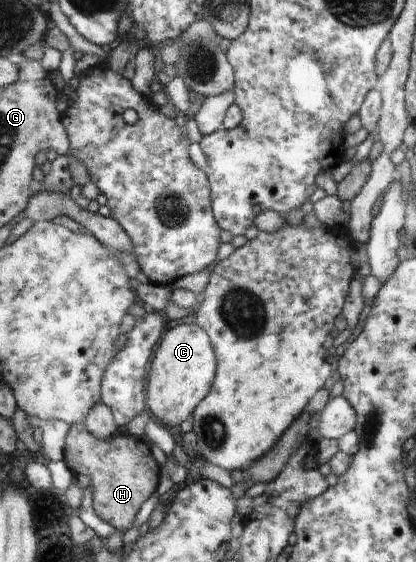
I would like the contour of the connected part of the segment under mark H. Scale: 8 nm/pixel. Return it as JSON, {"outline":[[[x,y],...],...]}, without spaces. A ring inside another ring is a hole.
{"outline":[[[87,422],[71,424],[65,439],[65,464],[74,476],[89,476],[93,486],[93,508],[95,514],[116,530],[127,531],[135,526],[139,510],[159,494],[159,482],[163,482],[163,468],[151,442],[144,442],[143,437],[135,434],[113,435],[107,440],[99,434],[91,434]]]}

